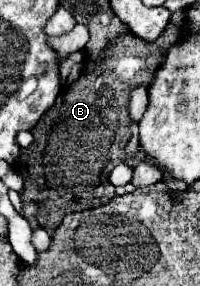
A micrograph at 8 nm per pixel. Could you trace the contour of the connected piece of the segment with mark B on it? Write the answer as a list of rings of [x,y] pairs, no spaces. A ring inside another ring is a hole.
[[[168,25],[164,29],[164,33],[160,35],[160,39],[150,43],[150,45],[134,35],[118,37],[118,41],[106,49],[106,57],[102,61],[104,65],[100,63],[98,73],[102,73],[102,71],[104,73],[100,77],[96,77],[96,81],[94,81],[92,69],[84,71],[76,83],[72,83],[60,91],[54,107],[40,119],[38,127],[34,127],[34,131],[32,131],[34,143],[30,147],[22,149],[22,153],[16,161],[16,167],[20,167],[20,169],[16,169],[16,171],[24,179],[24,191],[20,197],[24,197],[24,201],[32,199],[38,205],[36,217],[38,217],[40,227],[46,229],[46,233],[54,235],[54,231],[62,223],[64,215],[68,215],[72,211],[86,211],[86,209],[100,207],[100,205],[106,205],[108,201],[112,201],[114,199],[114,185],[110,183],[108,175],[118,163],[132,161],[132,165],[138,165],[140,161],[150,159],[148,153],[142,149],[138,149],[136,155],[132,155],[132,157],[126,153],[126,145],[132,137],[130,125],[134,123],[130,119],[130,113],[128,113],[128,99],[136,87],[140,87],[140,85],[148,87],[152,83],[156,69],[164,63],[168,49],[180,41],[180,35],[182,33],[178,27]]]

